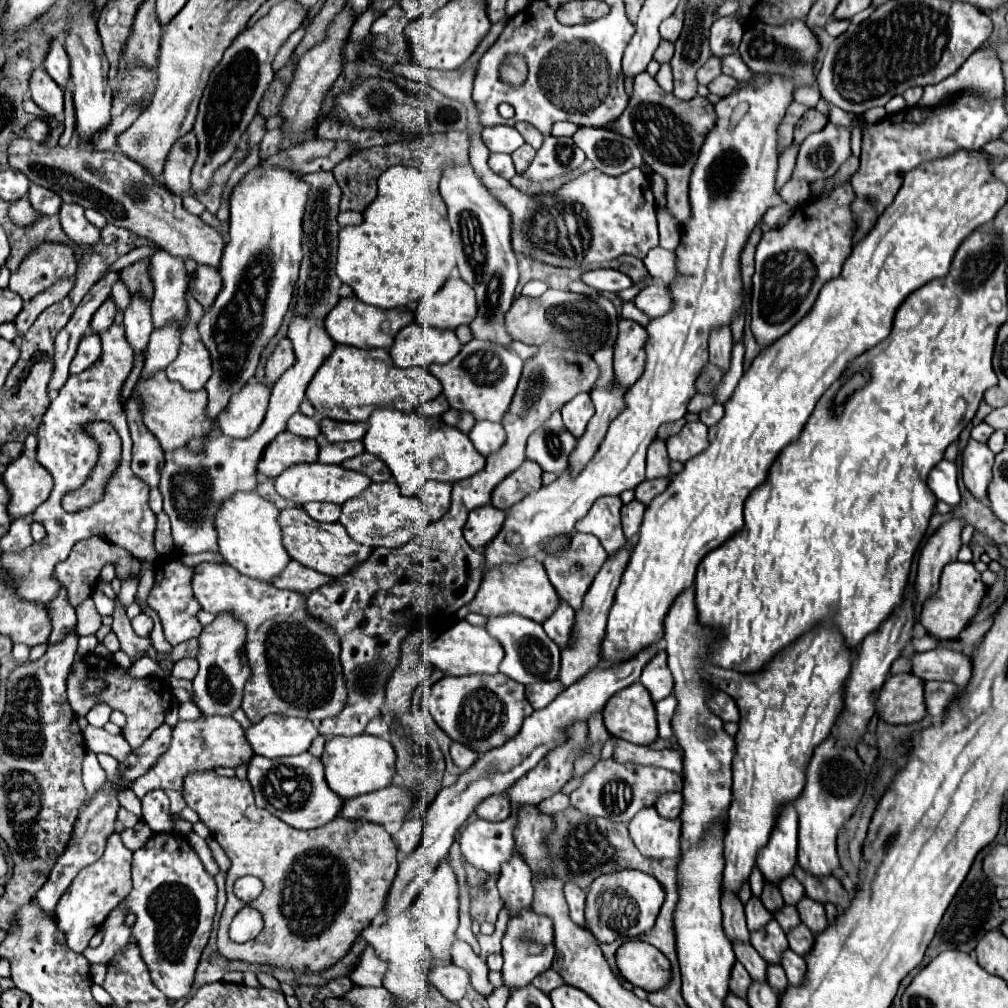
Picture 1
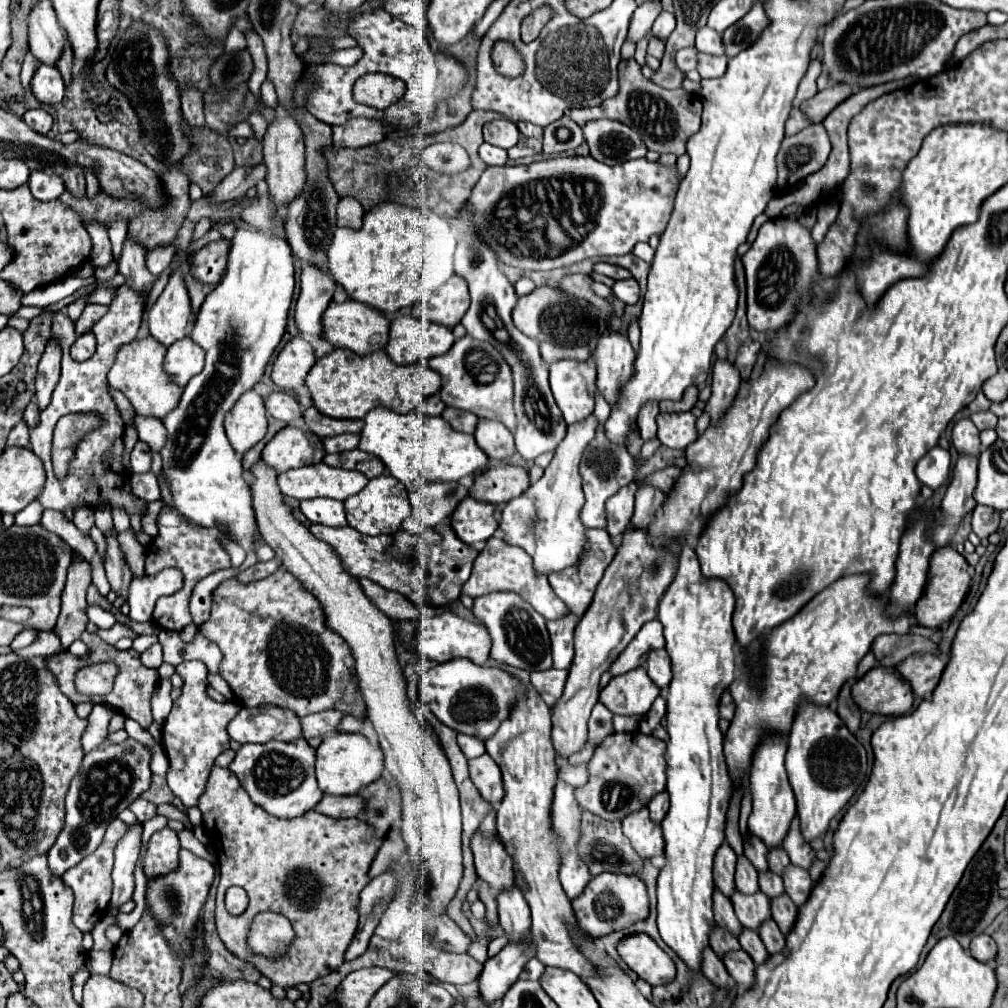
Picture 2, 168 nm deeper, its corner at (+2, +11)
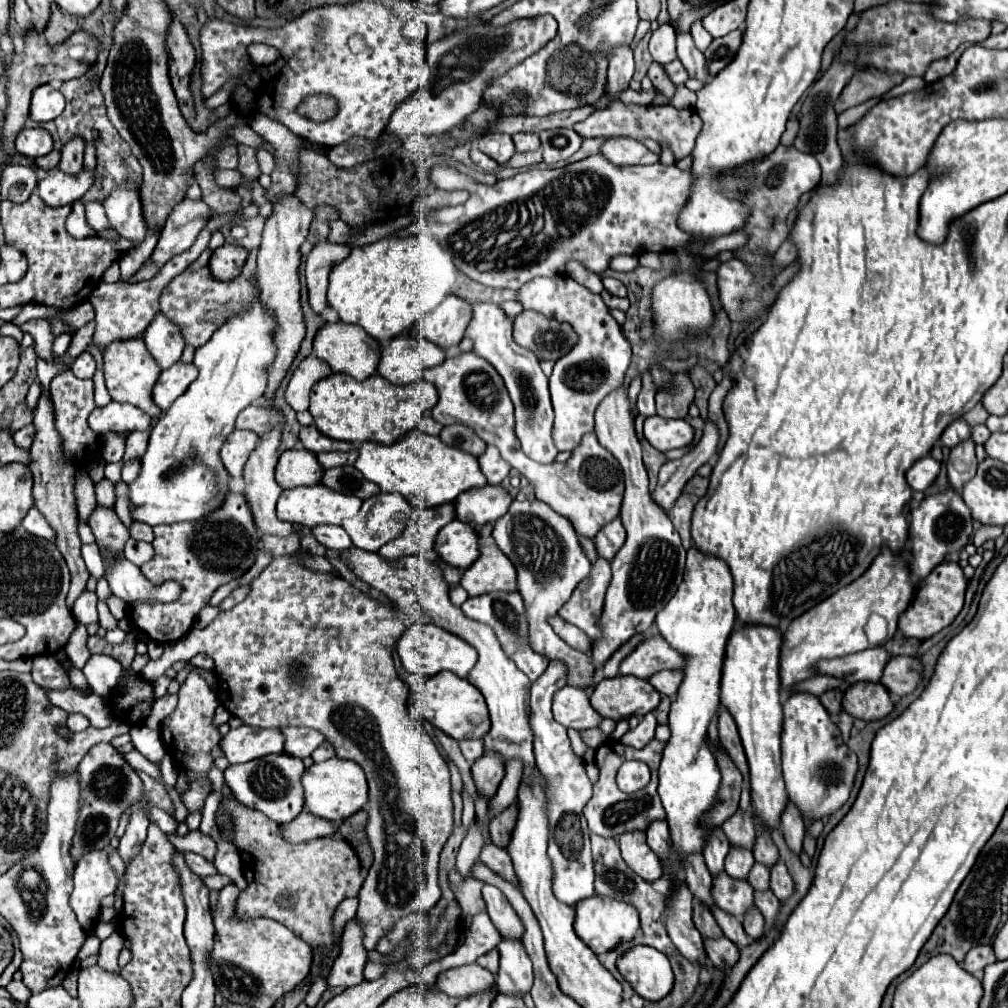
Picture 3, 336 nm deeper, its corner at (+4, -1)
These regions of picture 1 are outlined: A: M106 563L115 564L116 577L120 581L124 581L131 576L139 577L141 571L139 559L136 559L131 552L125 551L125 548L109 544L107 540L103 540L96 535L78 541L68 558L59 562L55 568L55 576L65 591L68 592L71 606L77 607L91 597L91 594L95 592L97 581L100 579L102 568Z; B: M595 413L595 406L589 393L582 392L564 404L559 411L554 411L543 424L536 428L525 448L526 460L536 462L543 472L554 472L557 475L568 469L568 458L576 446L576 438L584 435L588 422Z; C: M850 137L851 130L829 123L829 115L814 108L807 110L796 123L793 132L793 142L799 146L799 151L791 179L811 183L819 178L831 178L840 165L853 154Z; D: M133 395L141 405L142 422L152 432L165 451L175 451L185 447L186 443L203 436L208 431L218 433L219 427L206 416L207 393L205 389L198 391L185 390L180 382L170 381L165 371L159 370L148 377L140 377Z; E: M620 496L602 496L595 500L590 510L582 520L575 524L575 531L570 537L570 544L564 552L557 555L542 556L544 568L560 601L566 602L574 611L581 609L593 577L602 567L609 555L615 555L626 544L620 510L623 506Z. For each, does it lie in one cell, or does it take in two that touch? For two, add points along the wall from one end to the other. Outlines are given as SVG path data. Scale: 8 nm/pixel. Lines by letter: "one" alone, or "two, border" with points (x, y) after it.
A: one
B: two, border (559, 410), (563, 425), (576, 437)
C: two, border (828, 122), (818, 131), (810, 133), (798, 145)
D: one
E: two, border (574, 532), (591, 533), (609, 554)

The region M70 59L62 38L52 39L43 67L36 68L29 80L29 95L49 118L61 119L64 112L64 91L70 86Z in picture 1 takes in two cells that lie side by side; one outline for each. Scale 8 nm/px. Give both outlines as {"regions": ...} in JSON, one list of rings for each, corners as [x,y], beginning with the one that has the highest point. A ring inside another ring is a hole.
{"regions":[[[[62,38],[51,40],[43,67],[60,88],[70,86],[70,59],[64,49]]],[[[44,67],[36,68],[29,80],[29,95],[49,118],[61,119],[64,112],[64,91]]]]}

